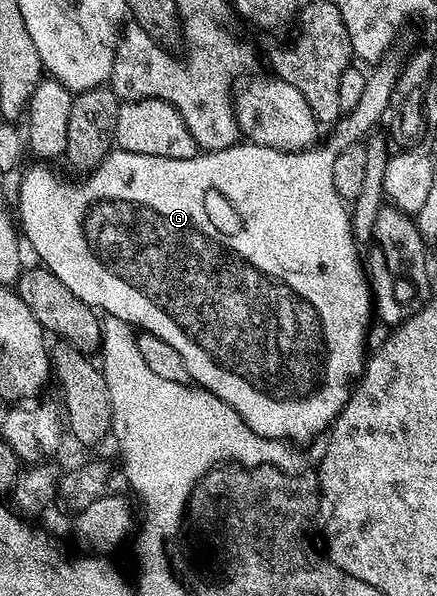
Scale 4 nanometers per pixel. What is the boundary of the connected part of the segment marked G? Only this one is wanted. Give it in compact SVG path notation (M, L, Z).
M387 57L377 64L366 76L364 97L360 97L356 109L345 112L333 124L334 136L326 144L323 142L305 151L277 151L249 141L239 141L234 146L219 151L197 153L186 160L172 160L168 157L146 155L144 152L114 149L97 168L85 176L86 183L73 183L72 180L57 175L50 168L53 166L34 165L38 167L28 168L22 175L22 184L18 187L16 219L20 224L21 234L28 247L30 242L31 249L42 258L39 259L41 266L48 268L60 281L64 281L64 285L72 289L72 293L76 293L80 301L106 315L120 317L120 321L141 329L147 335L160 337L160 341L172 345L172 349L180 353L191 380L201 390L210 391L220 401L236 409L236 413L246 422L248 429L252 429L252 433L260 433L260 437L269 439L289 441L295 445L309 444L333 424L349 401L350 392L358 382L362 368L366 366L367 331L372 324L371 280L368 278L363 256L362 259L358 256L360 247L354 242L353 227L350 224L351 212L340 193L336 193L336 185L332 185L332 161L336 161L336 157L345 147L369 136L375 130L374 123L381 119L383 122L387 118L392 89L398 80L399 70L399 60L396 61L393 57Z

